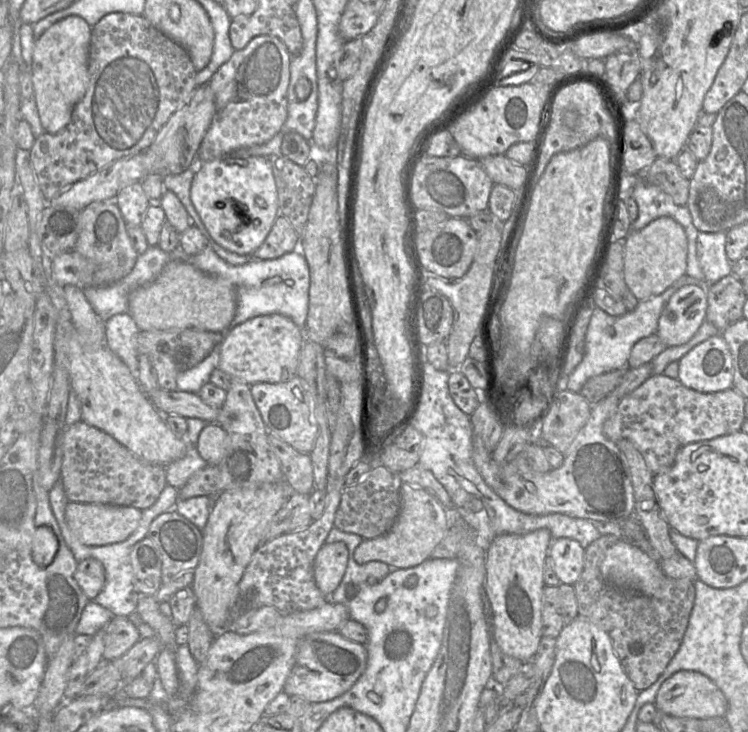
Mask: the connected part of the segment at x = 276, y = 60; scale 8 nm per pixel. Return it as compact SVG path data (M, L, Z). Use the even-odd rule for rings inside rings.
M259 35L251 39L245 48L235 50L230 59L219 67L208 82L214 94L215 114L198 149L199 163L227 157L241 148L264 144L282 130L288 114L291 57L279 38Z

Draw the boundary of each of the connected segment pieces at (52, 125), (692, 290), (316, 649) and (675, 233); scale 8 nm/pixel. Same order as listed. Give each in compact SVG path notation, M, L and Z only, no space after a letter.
M80 16L55 23L35 41L32 54L34 98L45 132L61 132L70 122L74 106L89 84L88 56L92 27Z
M685 285L664 306L658 320L657 335L667 346L687 343L705 320L706 288Z
M338 631L307 634L297 644L295 665L282 692L301 696L310 703L335 699L347 692L363 674L367 656L365 645L345 638Z
M660 217L638 231L631 231L624 241L623 277L627 287L640 301L664 292L686 274L688 241L683 227L671 217Z

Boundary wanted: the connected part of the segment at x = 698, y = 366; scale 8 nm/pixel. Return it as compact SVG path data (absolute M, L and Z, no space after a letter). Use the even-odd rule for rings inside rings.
M721 334L695 346L678 361L678 365L678 380L687 388L701 393L732 388L732 357Z

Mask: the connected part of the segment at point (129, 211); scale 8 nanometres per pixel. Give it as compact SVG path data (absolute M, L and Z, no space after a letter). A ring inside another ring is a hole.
M141 182L123 188L117 194L115 202L126 223L134 226L141 225L145 212L151 204Z

